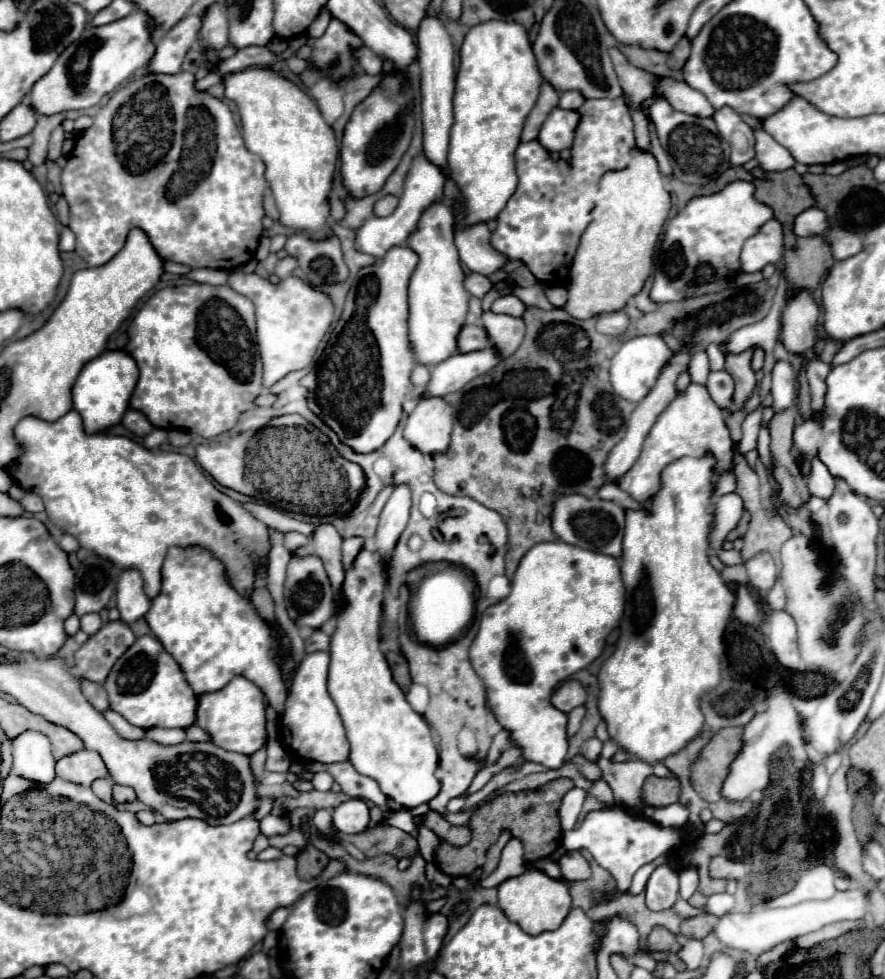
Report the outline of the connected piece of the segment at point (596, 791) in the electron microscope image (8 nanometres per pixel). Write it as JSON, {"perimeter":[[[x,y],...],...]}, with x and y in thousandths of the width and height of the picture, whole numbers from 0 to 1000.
{"perimeter":[[[675,797],[672,801],[670,801],[670,813],[684,813],[684,819],[686,821],[690,821],[690,823],[695,823],[695,817],[693,817],[693,811],[690,811],[690,805],[686,803],[686,799],[684,797]]]}

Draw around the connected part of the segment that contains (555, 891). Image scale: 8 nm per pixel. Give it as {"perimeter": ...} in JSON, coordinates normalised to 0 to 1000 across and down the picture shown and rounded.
{"perimeter":[[[598,889],[564,903],[564,927],[577,942],[586,944],[591,952],[598,956],[609,956],[611,952],[629,950],[634,946],[645,930],[645,915],[638,901],[625,899],[609,889]]]}

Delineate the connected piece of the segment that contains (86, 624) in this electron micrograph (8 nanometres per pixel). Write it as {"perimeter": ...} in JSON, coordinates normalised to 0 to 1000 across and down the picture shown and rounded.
{"perimeter":[[[96,627],[92,629],[92,644],[98,648],[107,648],[114,641],[114,629],[112,627]]]}

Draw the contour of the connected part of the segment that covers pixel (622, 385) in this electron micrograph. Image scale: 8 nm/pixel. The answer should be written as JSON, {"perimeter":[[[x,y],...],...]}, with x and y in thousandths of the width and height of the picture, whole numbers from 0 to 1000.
{"perimeter":[[[720,343],[708,347],[690,368],[690,394],[696,403],[713,411],[724,411],[724,407],[729,407],[729,402],[736,398],[742,382],[747,380],[747,374],[758,366],[758,362],[760,360],[745,343]]]}

